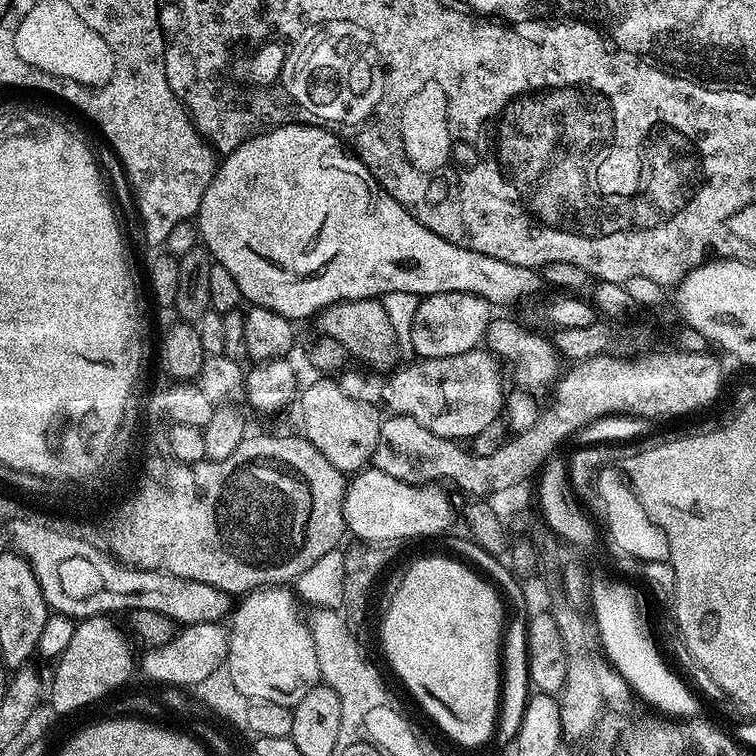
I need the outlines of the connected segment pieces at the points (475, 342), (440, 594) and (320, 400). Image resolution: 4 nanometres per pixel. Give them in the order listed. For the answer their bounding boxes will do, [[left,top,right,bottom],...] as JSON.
[[410,293,493,360],[380,556,506,748],[298,379,381,474]]

